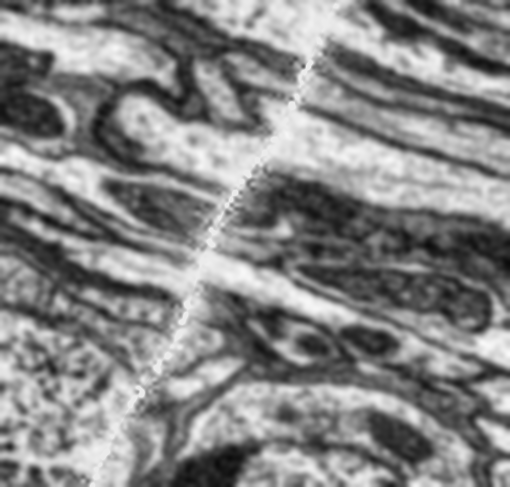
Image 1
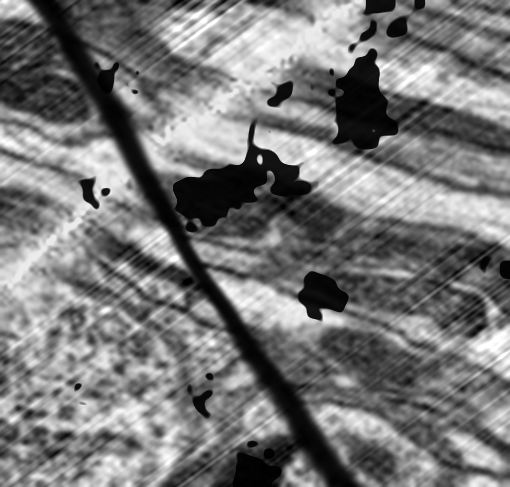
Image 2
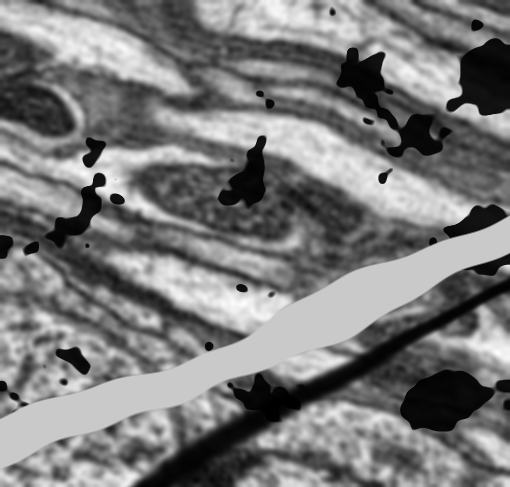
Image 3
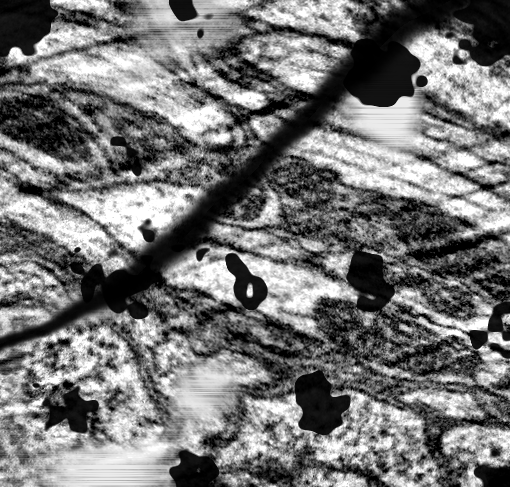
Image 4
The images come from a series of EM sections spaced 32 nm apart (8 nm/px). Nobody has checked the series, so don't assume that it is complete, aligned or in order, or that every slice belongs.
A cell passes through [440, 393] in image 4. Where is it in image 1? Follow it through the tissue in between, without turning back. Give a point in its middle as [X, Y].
[509, 442]

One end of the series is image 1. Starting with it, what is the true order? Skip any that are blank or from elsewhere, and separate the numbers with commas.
1, 2, 3, 4

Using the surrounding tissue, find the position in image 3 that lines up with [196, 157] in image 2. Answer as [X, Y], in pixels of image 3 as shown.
[210, 145]

